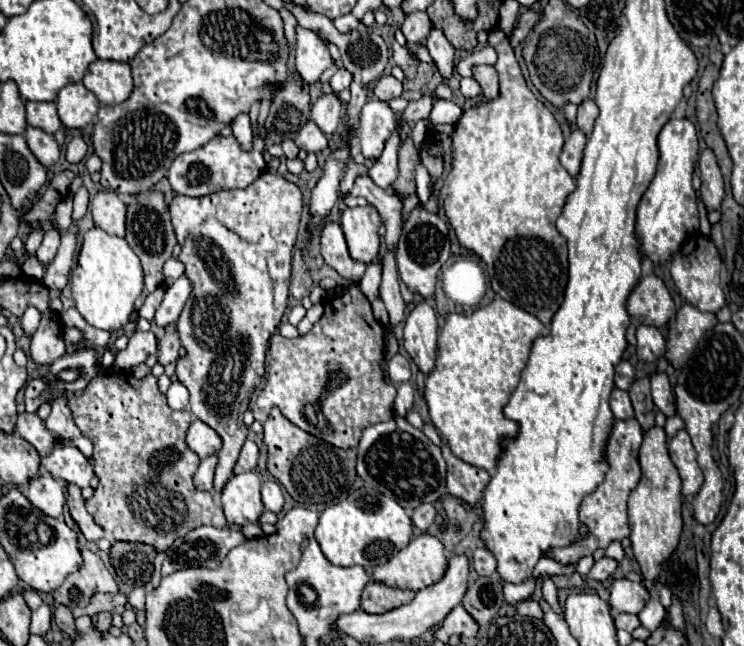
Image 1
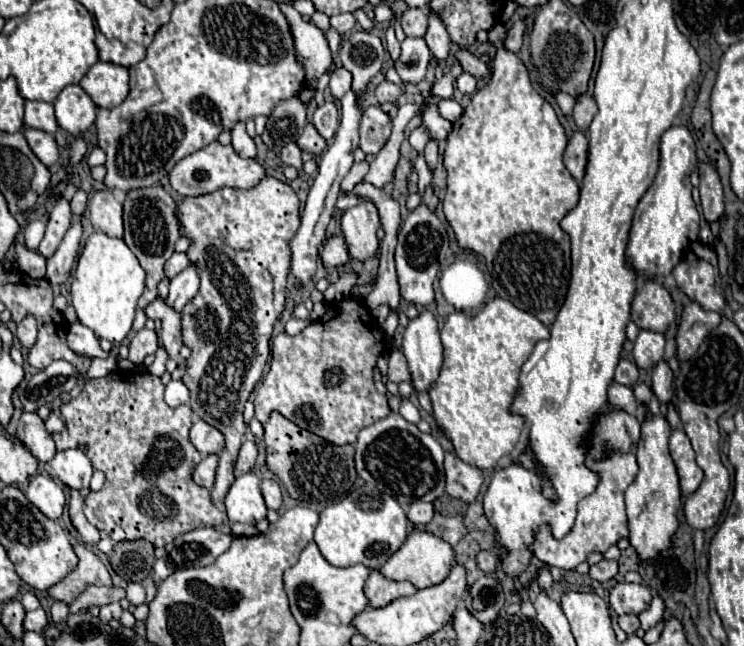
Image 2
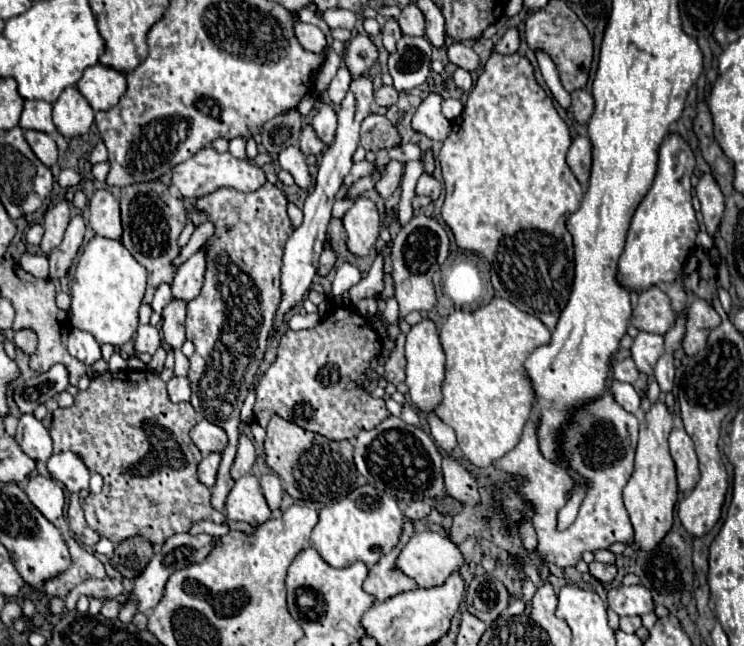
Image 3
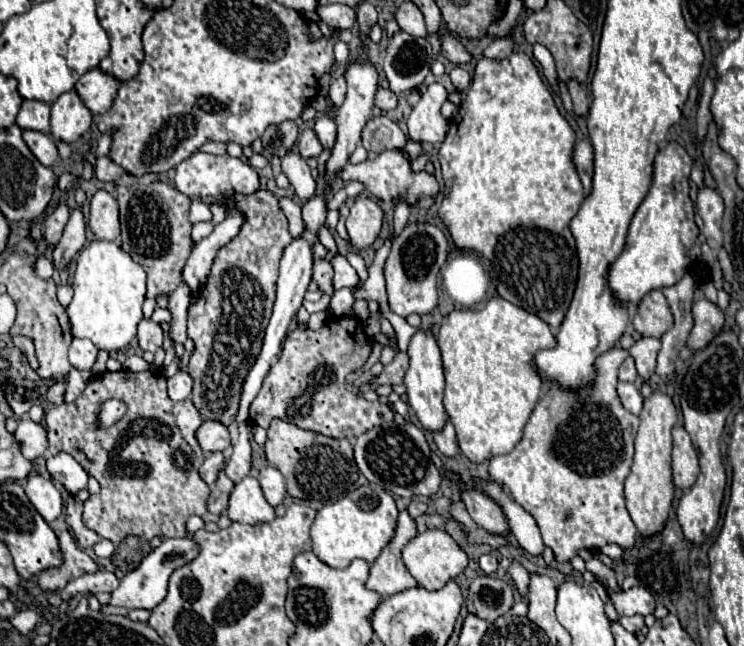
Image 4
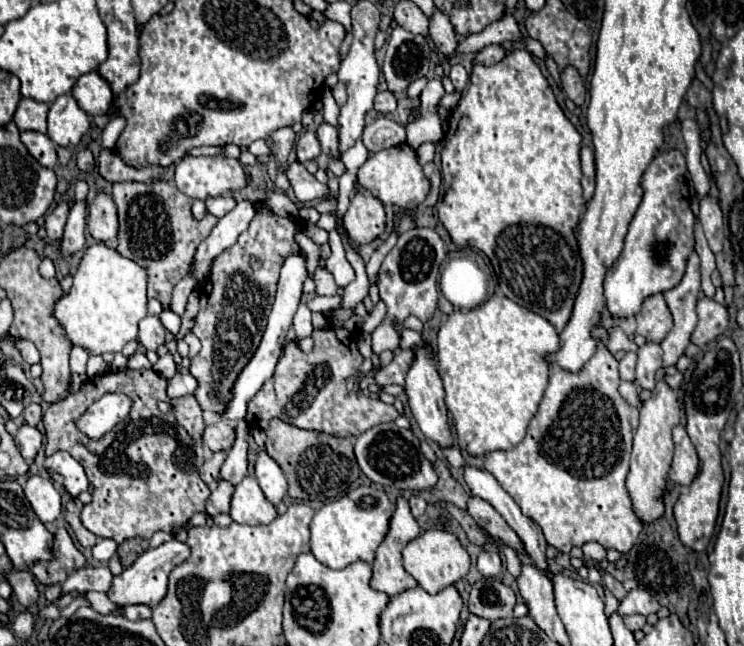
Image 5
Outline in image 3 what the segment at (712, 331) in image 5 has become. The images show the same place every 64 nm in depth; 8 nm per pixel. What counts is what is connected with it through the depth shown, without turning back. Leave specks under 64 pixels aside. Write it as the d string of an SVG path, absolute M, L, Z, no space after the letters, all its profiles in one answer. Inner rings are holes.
M694 300L688 308L688 324L686 324L686 338L682 348L688 356L694 356L698 350L706 346L710 330L720 324L718 312L706 300Z

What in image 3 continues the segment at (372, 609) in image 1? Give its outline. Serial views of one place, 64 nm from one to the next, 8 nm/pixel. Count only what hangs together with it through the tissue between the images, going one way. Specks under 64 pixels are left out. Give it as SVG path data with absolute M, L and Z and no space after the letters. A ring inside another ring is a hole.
M404 518L404 526L402 526L402 536L400 542L392 548L390 554L382 556L382 560L378 560L378 564L374 564L368 572L368 578L364 582L364 590L372 596L376 596L376 600L388 600L404 590L414 590L416 582L406 576L402 570L398 570L394 566L398 552L402 550L402 546L410 540L410 536L414 534L414 526L410 520Z

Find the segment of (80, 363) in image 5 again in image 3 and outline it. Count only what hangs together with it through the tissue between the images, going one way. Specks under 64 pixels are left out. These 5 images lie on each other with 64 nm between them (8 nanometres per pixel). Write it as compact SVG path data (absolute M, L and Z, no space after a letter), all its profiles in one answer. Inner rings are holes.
M72 330L70 332L70 344L68 344L68 352L70 354L84 354L84 356L76 356L80 362L86 364L86 368L92 368L92 364L96 360L100 360L100 348L96 344L96 340L90 334L84 334L80 330Z

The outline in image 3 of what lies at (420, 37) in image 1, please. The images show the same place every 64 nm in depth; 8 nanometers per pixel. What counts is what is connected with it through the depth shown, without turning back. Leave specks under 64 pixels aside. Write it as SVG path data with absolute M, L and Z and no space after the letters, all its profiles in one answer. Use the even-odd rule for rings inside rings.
M410 2L408 6L402 8L402 12L398 16L398 24L400 24L402 32L408 36L424 36L424 16L414 2Z

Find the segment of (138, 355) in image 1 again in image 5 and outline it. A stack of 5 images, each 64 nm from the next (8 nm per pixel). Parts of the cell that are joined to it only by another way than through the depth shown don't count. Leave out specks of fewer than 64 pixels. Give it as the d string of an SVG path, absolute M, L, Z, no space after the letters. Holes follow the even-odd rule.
M146 316L140 322L138 340L146 350L156 350L160 344L166 342L166 328L162 326L158 316Z

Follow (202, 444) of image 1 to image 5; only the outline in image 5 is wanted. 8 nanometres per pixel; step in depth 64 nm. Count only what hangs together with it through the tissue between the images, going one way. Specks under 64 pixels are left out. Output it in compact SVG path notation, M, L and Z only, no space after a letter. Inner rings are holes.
M218 420L218 422L210 424L210 426L206 426L202 438L204 438L204 444L210 450L214 450L214 452L218 452L218 450L228 452L232 448L234 440L236 440L236 432L224 420Z

